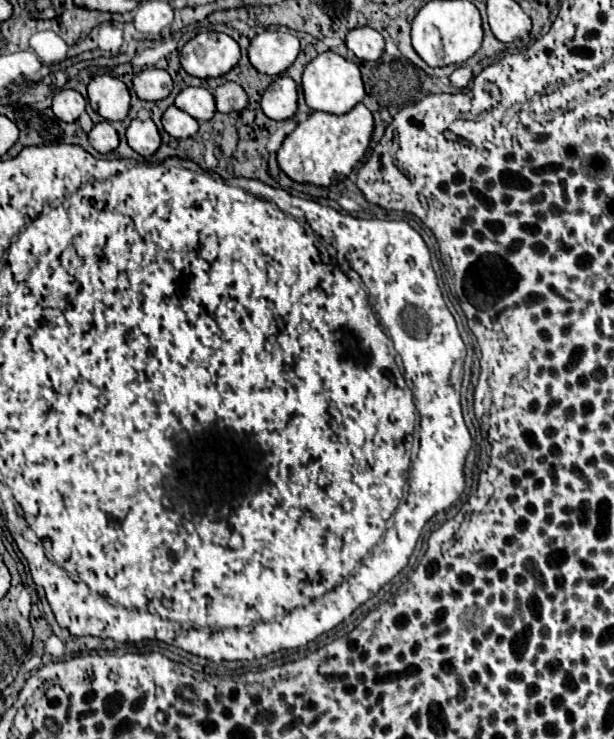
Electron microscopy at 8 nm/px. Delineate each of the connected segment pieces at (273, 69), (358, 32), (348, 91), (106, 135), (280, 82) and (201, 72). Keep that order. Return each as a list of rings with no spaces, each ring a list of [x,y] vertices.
[[[264,31],[250,41],[248,57],[256,71],[266,75],[284,73],[298,57],[298,37],[288,31]]]
[[[356,27],[346,35],[346,47],[354,51],[358,59],[378,61],[384,53],[384,37],[368,27]]]
[[[332,51],[318,55],[316,59],[312,59],[306,65],[304,75],[302,75],[302,87],[304,87],[304,99],[306,99],[308,107],[312,107],[314,111],[326,111],[326,113],[334,113],[334,115],[348,113],[366,95],[358,65],[352,61],[346,61],[344,57],[340,57]]]
[[[102,121],[102,123],[94,125],[94,129],[88,133],[88,139],[90,139],[90,145],[102,155],[114,151],[120,143],[116,129],[108,121]]]
[[[288,75],[276,77],[262,95],[262,109],[274,121],[292,119],[298,111],[298,87],[294,79]]]
[[[198,33],[184,49],[180,63],[186,73],[198,79],[216,79],[226,75],[240,61],[238,43],[226,33]]]

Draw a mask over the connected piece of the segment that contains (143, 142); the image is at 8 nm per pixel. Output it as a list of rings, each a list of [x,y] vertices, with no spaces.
[[[134,119],[126,131],[126,137],[128,137],[128,145],[144,157],[154,155],[162,145],[162,137],[152,119],[146,121]]]

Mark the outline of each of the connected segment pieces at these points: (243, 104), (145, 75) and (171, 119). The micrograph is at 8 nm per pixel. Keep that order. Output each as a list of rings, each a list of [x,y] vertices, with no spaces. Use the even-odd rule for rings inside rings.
[[[224,83],[216,87],[216,107],[220,113],[232,113],[232,111],[244,111],[248,107],[248,95],[238,83]]]
[[[144,69],[134,77],[134,91],[144,101],[166,99],[172,91],[172,77],[164,69]]]
[[[174,105],[166,109],[166,113],[162,117],[162,125],[176,139],[192,137],[198,131],[198,127],[200,127],[198,121],[192,115],[188,115],[186,111],[182,111],[182,109],[174,107]]]

